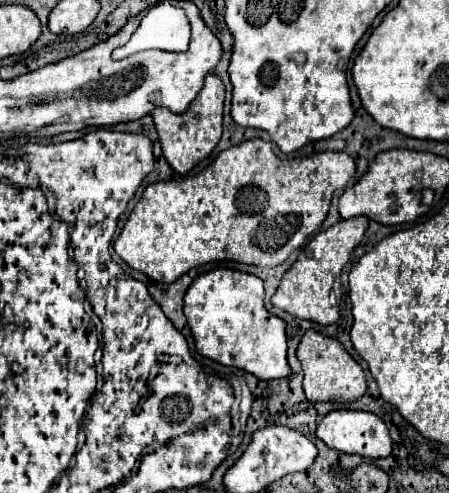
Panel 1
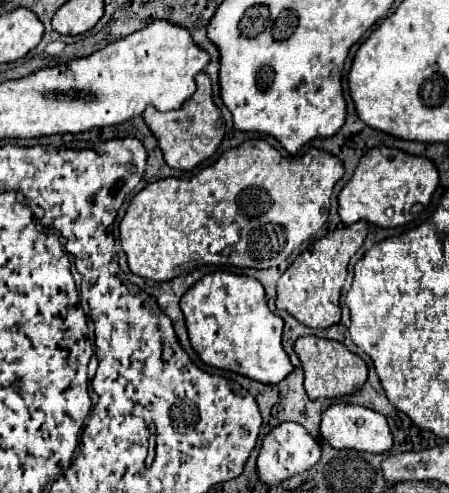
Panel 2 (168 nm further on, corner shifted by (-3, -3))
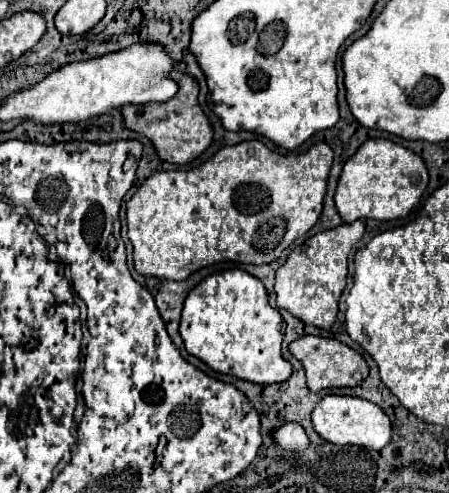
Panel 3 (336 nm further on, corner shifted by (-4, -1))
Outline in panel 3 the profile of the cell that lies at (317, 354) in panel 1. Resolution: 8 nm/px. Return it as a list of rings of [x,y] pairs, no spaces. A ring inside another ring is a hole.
[[[304,335],[292,341],[288,345],[288,351],[302,363],[310,391],[322,391],[332,387],[356,387],[364,377],[368,377],[368,365],[364,357],[356,349],[350,349],[348,345],[336,339]]]

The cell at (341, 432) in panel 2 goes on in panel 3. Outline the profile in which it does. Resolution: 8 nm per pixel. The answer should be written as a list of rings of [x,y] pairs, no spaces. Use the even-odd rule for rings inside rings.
[[[324,395],[312,411],[312,423],[322,439],[336,445],[360,445],[370,449],[382,449],[390,443],[392,433],[390,419],[378,405],[352,395]]]

